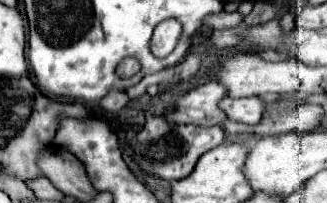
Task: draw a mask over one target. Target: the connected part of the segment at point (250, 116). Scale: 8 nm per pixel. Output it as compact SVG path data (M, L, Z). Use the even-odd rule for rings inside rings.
M225 97L219 103L219 107L223 107L223 111L227 113L227 119L233 119L245 125L259 123L267 111L267 103L259 97L245 97L245 99Z

